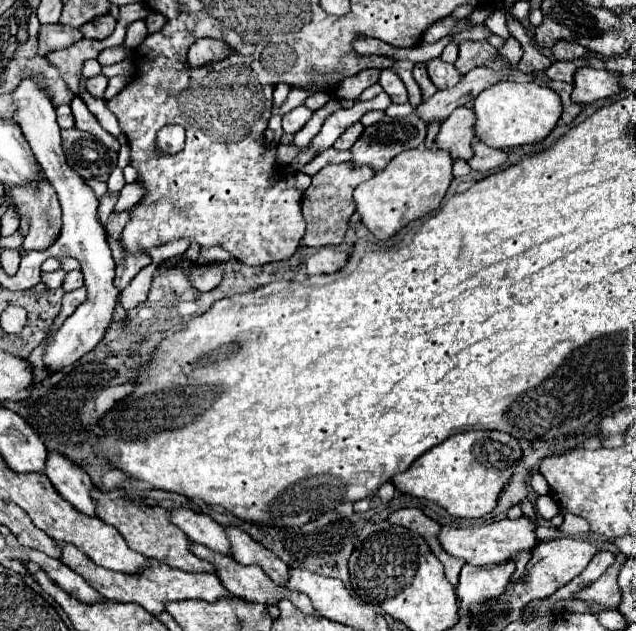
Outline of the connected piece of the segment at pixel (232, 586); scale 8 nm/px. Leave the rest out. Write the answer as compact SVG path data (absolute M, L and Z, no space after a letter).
M189 542L189 548L193 550L195 556L199 556L199 558L203 558L203 560L207 560L209 564L215 566L217 578L223 582L223 586L229 590L231 596L241 596L241 598L245 598L245 600L259 602L259 604L265 604L265 606L277 604L279 600L287 598L287 600L291 600L301 612L305 612L305 614L317 614L317 612L313 610L313 606L311 606L311 602L309 602L309 598L307 598L305 594L291 592L291 590L285 588L285 586L277 586L277 584L263 572L261 566L241 566L241 564L235 562L231 556L227 556L227 554L217 554L215 550L209 550L209 548L205 548L205 546L199 546L197 542Z

